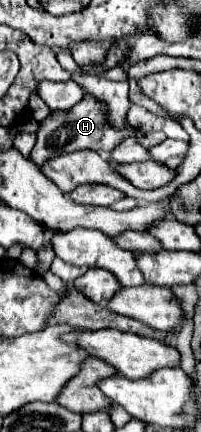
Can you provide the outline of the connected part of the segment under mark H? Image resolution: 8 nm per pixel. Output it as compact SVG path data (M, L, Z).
M84 96L84 100L80 100L72 110L56 110L56 112L52 112L46 120L40 122L40 128L38 127L38 122L31 115L23 122L19 121L16 124L18 131L35 133L38 130L36 132L38 140L36 140L36 146L32 148L32 154L30 154L30 158L38 166L44 166L44 162L48 158L54 158L56 154L76 152L76 150L96 150L96 152L102 150L104 154L110 154L124 138L132 136L132 134L116 132L114 128L110 128L108 120L106 120L106 114L104 114L104 104L96 102L90 96Z

